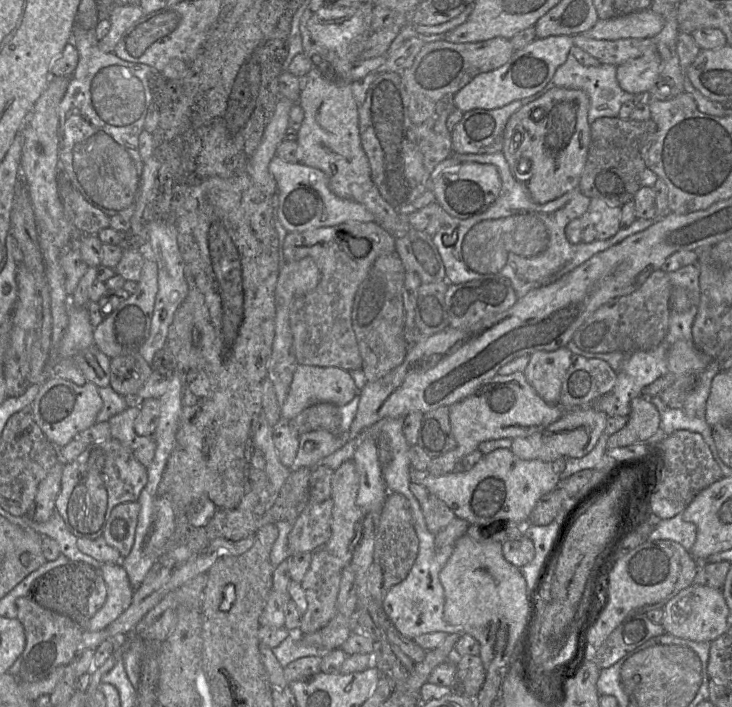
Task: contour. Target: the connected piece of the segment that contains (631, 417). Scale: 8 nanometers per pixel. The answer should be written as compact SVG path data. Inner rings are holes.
M636 397L630 406L626 425L608 438L608 449L638 443L658 443L660 416L650 398Z

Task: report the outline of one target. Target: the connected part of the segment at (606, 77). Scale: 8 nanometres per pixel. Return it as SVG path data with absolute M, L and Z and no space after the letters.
M569 54L567 60L556 70L550 82L539 92L521 99L521 102L524 105L530 103L555 87L571 88L584 91L589 96L589 123L601 117L618 117L622 105L627 101L633 101L634 95L620 87L616 77L616 70L617 66L605 63L598 66L583 66L573 55Z

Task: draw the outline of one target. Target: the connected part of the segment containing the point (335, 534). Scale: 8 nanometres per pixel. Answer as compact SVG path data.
M353 460L343 462L334 470L331 486L331 498L333 500L332 536L325 548L345 565L350 565L354 551L363 536L363 522L366 515L366 512L358 507L356 503L359 490L359 475Z

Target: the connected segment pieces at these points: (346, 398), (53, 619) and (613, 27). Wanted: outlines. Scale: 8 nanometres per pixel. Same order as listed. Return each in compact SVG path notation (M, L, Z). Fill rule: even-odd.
M299 364L282 405L282 420L290 421L307 407L317 403L332 403L343 406L349 403L360 390L347 370L338 367L321 367Z
M19 597L16 600L17 619L25 631L26 644L20 657L14 663L13 675L20 681L36 682L49 676L58 666L68 665L78 655L78 644L84 630L68 616L46 609L30 597Z
M650 7L628 15L600 20L582 35L597 40L653 38L664 27L663 18Z

